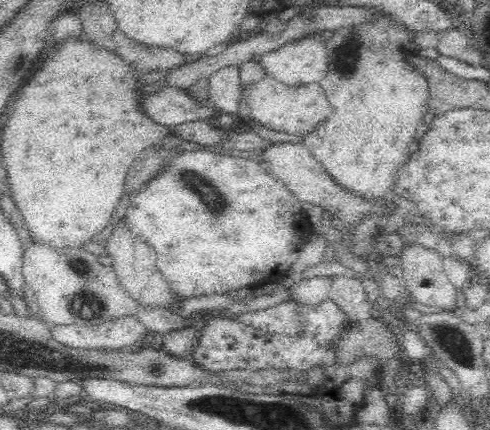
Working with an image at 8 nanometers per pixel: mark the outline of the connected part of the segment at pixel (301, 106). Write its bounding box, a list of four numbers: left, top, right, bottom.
[243,76,332,136]

